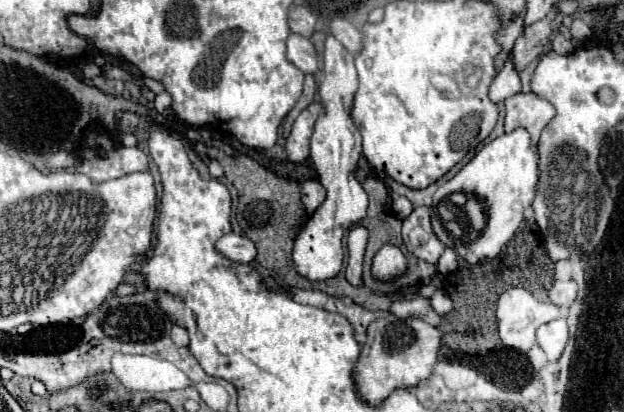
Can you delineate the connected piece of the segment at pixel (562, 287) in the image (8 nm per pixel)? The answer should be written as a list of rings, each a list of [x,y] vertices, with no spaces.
[[[557,281],[549,289],[549,299],[557,307],[569,307],[577,297],[577,283],[575,281]]]

